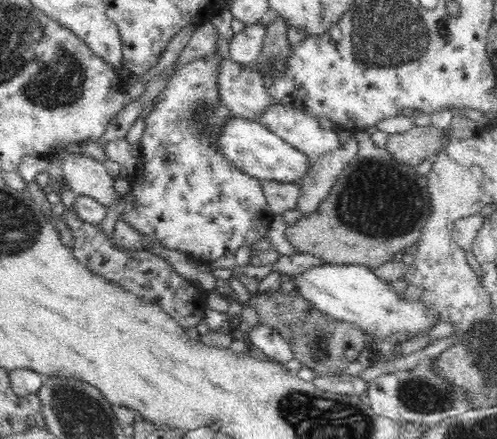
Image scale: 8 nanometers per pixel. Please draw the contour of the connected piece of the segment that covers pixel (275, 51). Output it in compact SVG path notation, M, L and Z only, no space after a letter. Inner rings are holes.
M280 16L266 26L264 45L262 46L261 58L258 59L257 69L266 78L281 76L287 69L291 45L287 40L287 24Z

